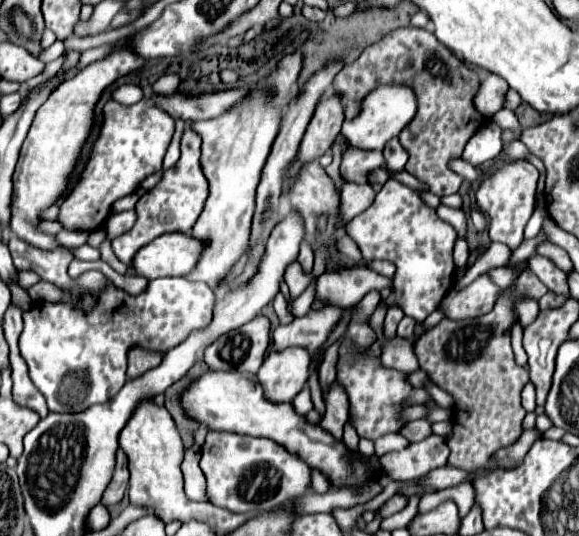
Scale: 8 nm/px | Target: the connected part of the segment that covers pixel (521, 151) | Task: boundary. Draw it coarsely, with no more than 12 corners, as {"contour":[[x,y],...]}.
{"contour":[[520,140],[505,149],[508,157],[527,159],[538,169],[537,193],[543,195],[546,169],[542,160],[533,155]]}

